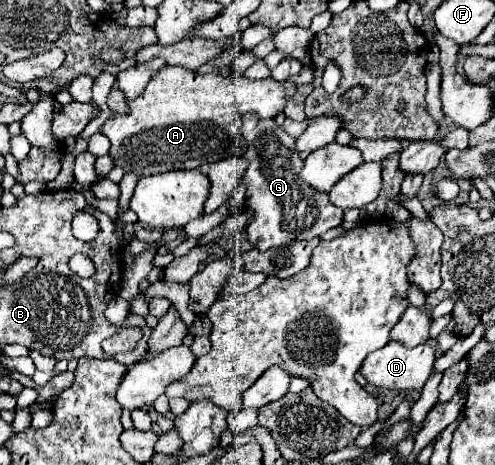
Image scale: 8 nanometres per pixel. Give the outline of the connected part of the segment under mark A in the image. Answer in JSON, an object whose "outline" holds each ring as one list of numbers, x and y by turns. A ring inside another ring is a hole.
{"outline":[[164,67,154,79,146,85,144,93,134,101,126,101,130,107,128,115,114,115,102,127,100,133,110,139,110,155,114,163,124,171,144,175,156,175,176,169,198,169,202,163,210,165,228,155,244,153,244,137,242,137,242,117,246,113,256,115,256,119,274,119,286,107,286,81,268,79,248,79,238,74,216,75,216,73,198,73,184,67]]}

